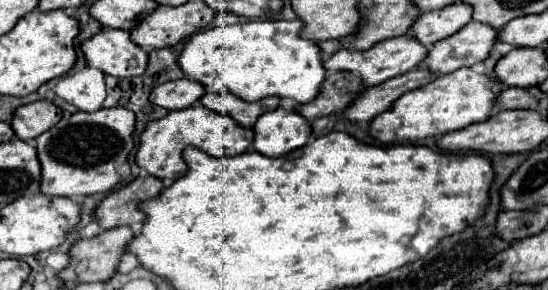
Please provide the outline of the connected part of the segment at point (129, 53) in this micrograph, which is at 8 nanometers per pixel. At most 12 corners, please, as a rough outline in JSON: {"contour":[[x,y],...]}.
{"contour":[[105,28],[81,44],[91,68],[115,78],[145,72],[149,54],[127,30]]}

